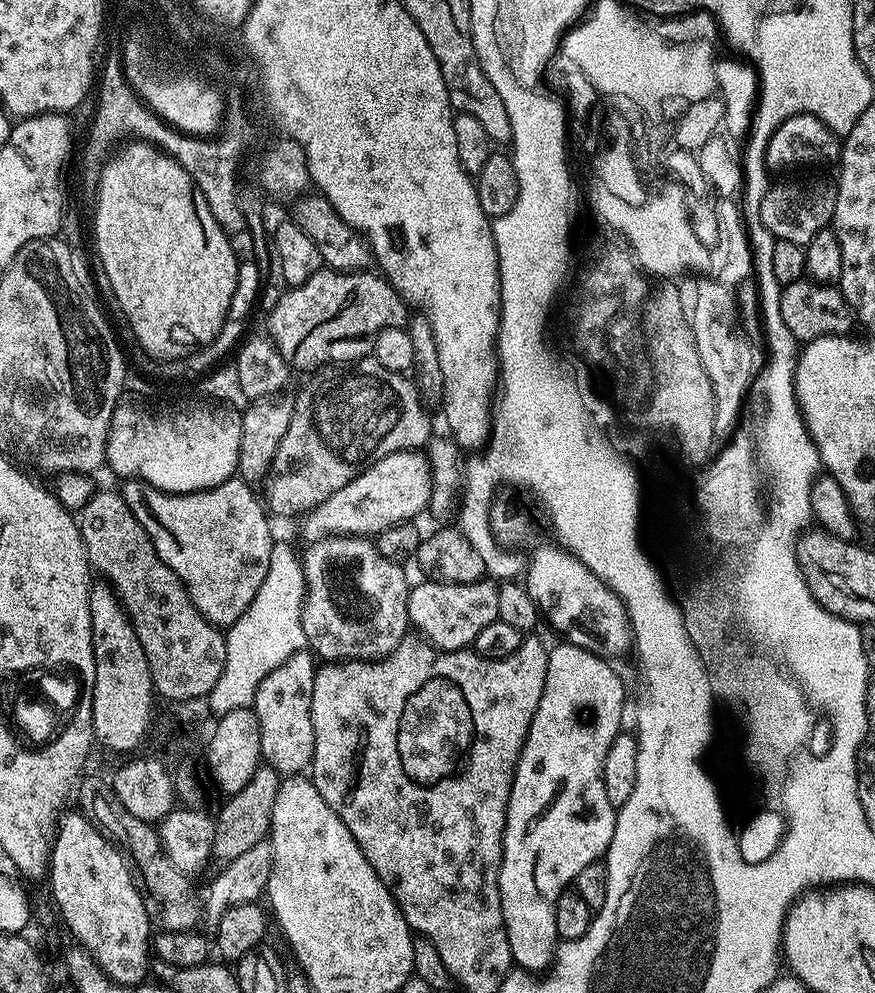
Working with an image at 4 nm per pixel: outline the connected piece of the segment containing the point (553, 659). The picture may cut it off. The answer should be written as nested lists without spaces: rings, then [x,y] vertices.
[[[560,642],[561,644],[557,648],[553,647],[548,654],[548,665],[546,666],[546,682],[542,686],[542,702],[538,702],[538,710],[534,714],[534,722],[530,722],[530,730],[526,734],[526,742],[522,746],[522,754],[518,758],[518,766],[516,767],[516,773],[514,774],[514,782],[512,783],[512,789],[510,790],[510,798],[508,799],[508,809],[506,810],[506,822],[504,823],[504,853],[502,854],[502,866],[500,867],[500,901],[502,902],[502,918],[504,919],[504,925],[506,926],[506,938],[510,942],[510,950],[512,951],[512,959],[517,969],[531,972],[533,974],[540,974],[545,970],[551,969],[555,958],[556,949],[558,947],[558,937],[556,935],[556,927],[554,926],[554,906],[558,902],[558,898],[563,892],[570,887],[578,878],[578,874],[582,874],[582,870],[586,870],[586,866],[597,863],[607,853],[610,846],[610,838],[614,838],[614,826],[616,825],[616,813],[617,808],[610,802],[610,798],[606,798],[606,786],[602,782],[602,770],[604,769],[604,763],[606,762],[606,750],[610,750],[610,742],[614,742],[614,738],[622,730],[620,724],[624,720],[624,684],[620,681],[620,676],[611,668],[609,661],[603,656],[597,656],[594,652],[588,652],[585,648],[579,648],[577,644],[569,644],[567,642]]]

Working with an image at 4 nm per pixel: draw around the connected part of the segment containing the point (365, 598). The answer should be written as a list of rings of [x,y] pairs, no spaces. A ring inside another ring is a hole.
[[[329,538],[313,548],[316,549],[302,558],[306,585],[302,622],[307,647],[324,662],[373,662],[389,656],[410,632],[410,583],[407,574],[403,572],[405,569],[392,560],[382,558],[375,543],[368,538]]]

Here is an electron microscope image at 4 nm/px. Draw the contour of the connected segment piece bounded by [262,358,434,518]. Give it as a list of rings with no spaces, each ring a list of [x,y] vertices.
[[[375,358],[353,360],[343,366],[325,366],[313,376],[316,377],[300,393],[295,393],[290,427],[282,442],[278,442],[274,460],[262,481],[262,500],[273,517],[303,517],[326,502],[330,494],[361,476],[369,466],[386,458],[386,454],[423,449],[434,435],[420,389],[405,373],[386,370]]]

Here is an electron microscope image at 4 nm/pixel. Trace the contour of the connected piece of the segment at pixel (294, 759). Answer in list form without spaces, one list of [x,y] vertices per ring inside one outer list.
[[[311,651],[295,652],[286,658],[286,662],[270,670],[256,691],[254,711],[260,731],[260,754],[263,763],[278,773],[304,774],[312,767],[314,726],[310,718],[310,706],[317,667]]]

